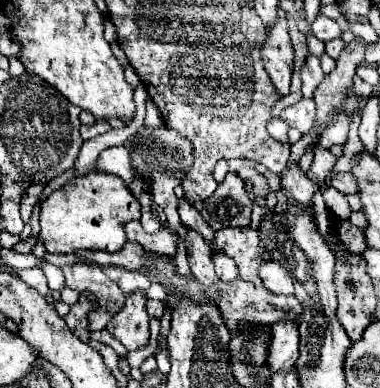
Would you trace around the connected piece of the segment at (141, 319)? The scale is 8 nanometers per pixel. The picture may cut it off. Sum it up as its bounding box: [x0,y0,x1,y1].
[107,291,149,351]

